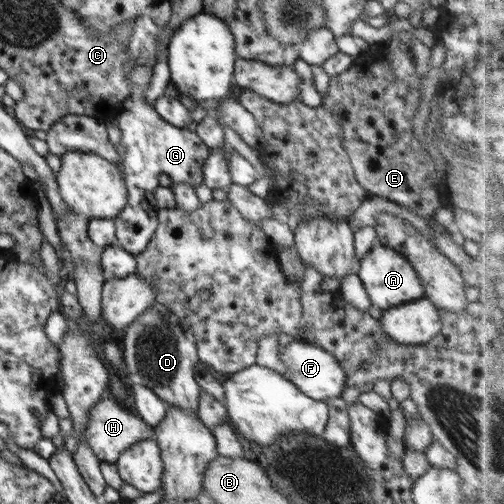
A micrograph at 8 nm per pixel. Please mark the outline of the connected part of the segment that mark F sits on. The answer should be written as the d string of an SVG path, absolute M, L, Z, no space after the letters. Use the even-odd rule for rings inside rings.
M304 340L292 341L286 346L280 346L280 360L287 366L286 376L304 395L310 396L314 401L328 401L342 397L347 388L347 377L337 358L319 346L306 343Z

